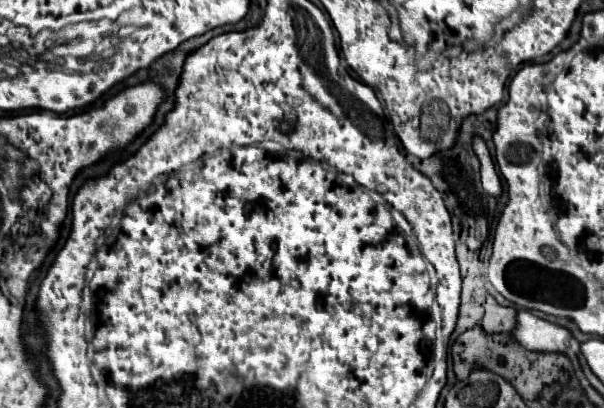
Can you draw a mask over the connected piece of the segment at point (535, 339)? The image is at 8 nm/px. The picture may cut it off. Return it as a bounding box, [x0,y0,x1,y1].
[512,309,580,357]

